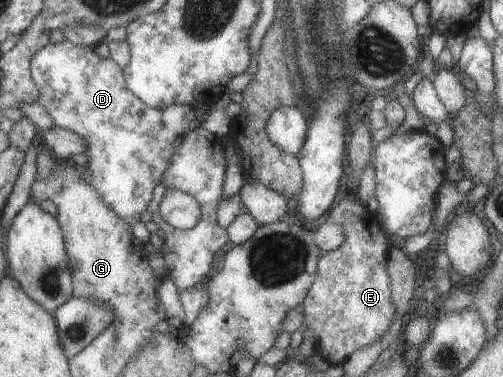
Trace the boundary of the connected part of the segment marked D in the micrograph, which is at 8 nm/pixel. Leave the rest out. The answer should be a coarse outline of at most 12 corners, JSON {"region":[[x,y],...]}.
{"region":[[49,43],[38,102],[85,139],[82,171],[131,226],[196,108],[151,107],[94,47]]}

